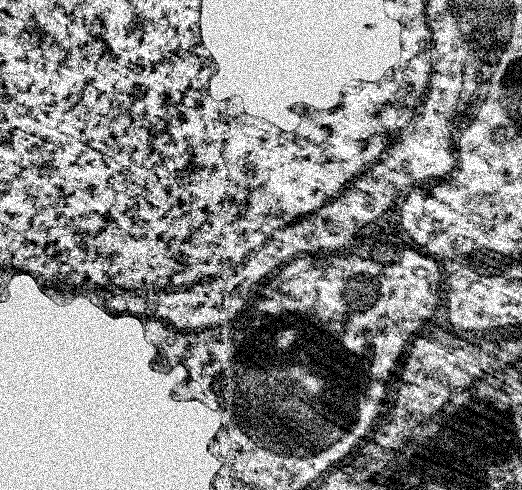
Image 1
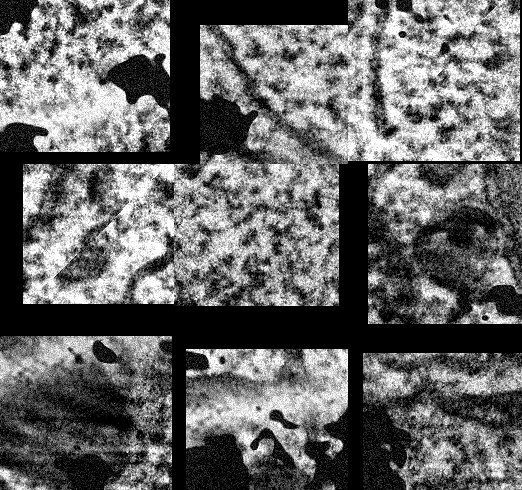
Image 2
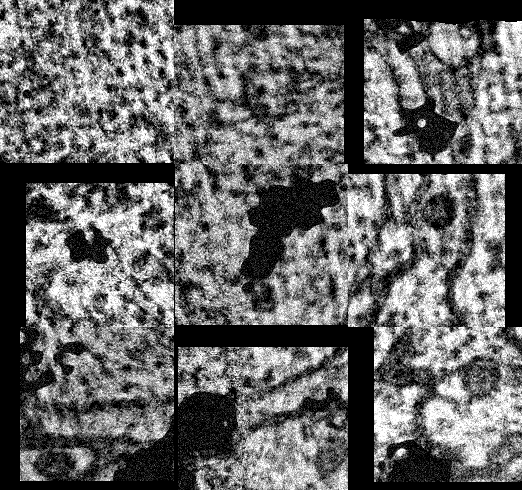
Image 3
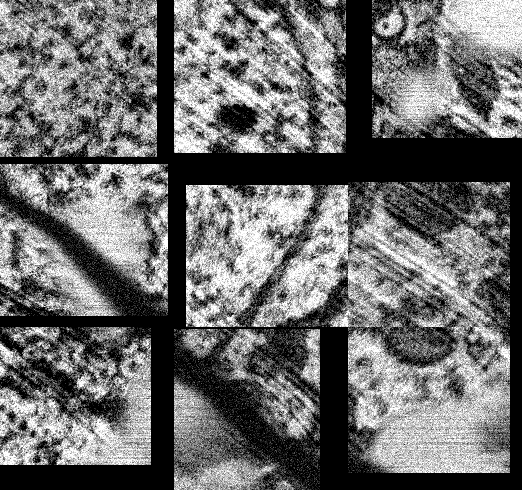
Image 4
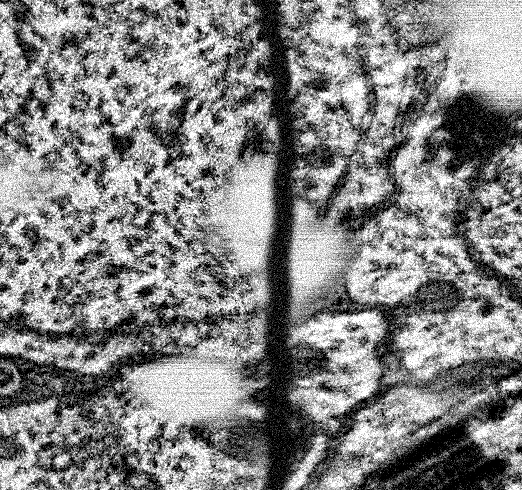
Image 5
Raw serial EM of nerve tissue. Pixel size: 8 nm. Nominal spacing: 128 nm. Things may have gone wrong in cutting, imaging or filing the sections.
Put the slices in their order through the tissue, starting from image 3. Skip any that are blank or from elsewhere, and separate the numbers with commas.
3, 5, 1, 2, 4

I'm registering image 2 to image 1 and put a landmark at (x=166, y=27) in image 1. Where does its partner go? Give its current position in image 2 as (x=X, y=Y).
(x=239, y=211)

